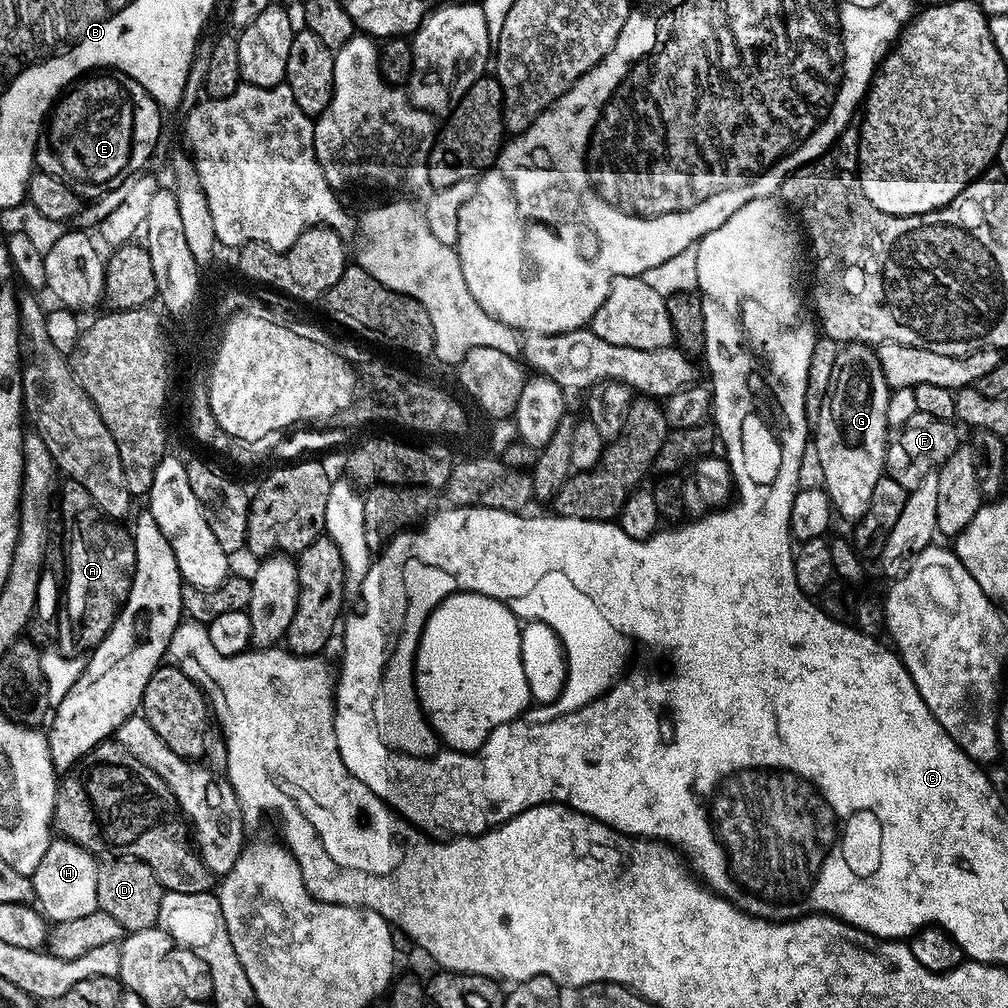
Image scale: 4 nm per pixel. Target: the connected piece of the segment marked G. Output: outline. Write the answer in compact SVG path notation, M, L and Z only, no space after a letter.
M848 342L841 347L834 374L826 398L820 407L820 414L814 422L814 448L816 460L820 463L820 472L824 475L822 487L832 499L835 515L849 522L855 522L866 514L870 506L870 494L881 476L885 475L884 458L888 455L890 429L886 418L886 406L889 394L888 380L879 366L877 353L869 345L861 342Z

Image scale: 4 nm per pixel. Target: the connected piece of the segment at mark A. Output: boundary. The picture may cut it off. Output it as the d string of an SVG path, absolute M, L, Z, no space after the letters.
M65 479L58 488L58 507L63 512L63 521L68 536L68 576L66 572L66 587L62 592L62 616L68 619L68 637L64 644L68 648L77 648L87 653L103 640L110 626L116 620L116 613L126 602L132 585L132 575L136 569L136 551L132 541L131 531L121 526L117 521L109 520L97 508L96 503L86 494L86 486Z

